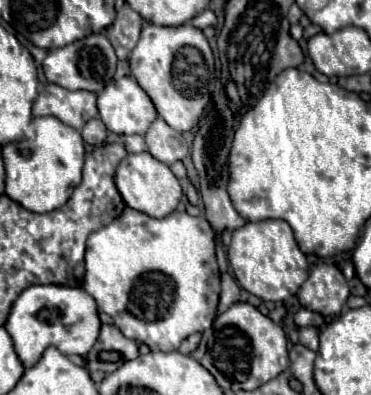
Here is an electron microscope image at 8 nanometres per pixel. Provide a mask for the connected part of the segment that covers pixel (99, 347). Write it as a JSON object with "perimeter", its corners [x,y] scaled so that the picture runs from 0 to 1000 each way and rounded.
{"perimeter":[[[278,823],[272,843],[261,853],[261,868],[251,873],[251,884],[235,899],[240,914],[240,939],[261,934],[261,939],[283,939],[283,944],[305,944],[310,934],[321,934],[337,914],[364,909],[375,899],[369,868],[342,858],[315,828],[305,823]]]}

